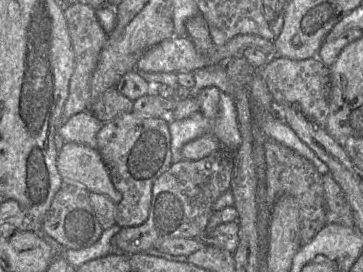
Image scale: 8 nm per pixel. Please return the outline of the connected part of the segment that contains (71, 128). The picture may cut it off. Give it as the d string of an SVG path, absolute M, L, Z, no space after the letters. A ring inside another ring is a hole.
M85 110L66 119L57 128L57 135L64 142L74 142L96 148L97 134L102 125L103 123L90 111Z

